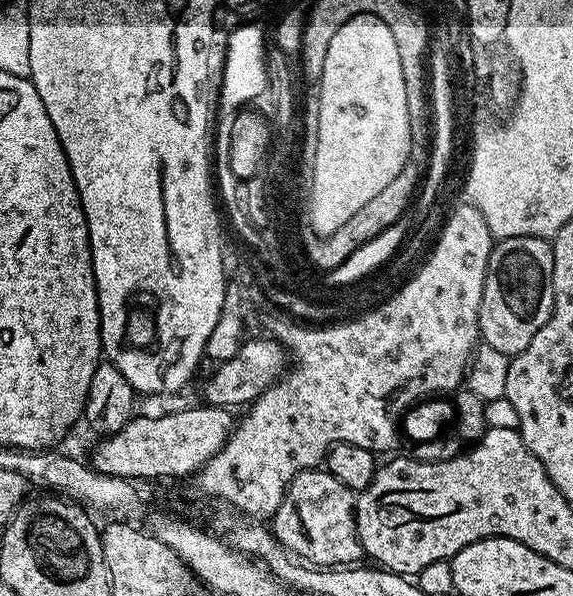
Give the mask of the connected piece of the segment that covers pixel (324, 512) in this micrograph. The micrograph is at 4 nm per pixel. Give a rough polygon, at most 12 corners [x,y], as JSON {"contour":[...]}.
{"contour":[[321,467],[296,474],[272,518],[315,568],[363,559],[355,493]]}

